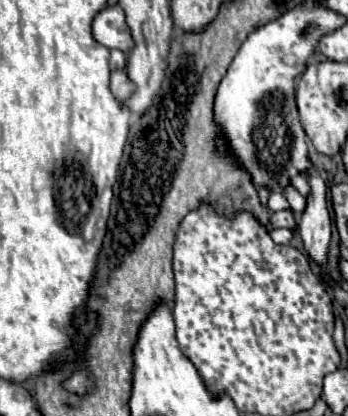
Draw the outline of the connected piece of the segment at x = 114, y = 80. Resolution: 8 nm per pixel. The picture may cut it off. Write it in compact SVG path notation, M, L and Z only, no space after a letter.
M113 71L111 73L111 93L115 95L115 99L125 101L133 93L133 89L135 89L135 85L131 85L125 71Z

